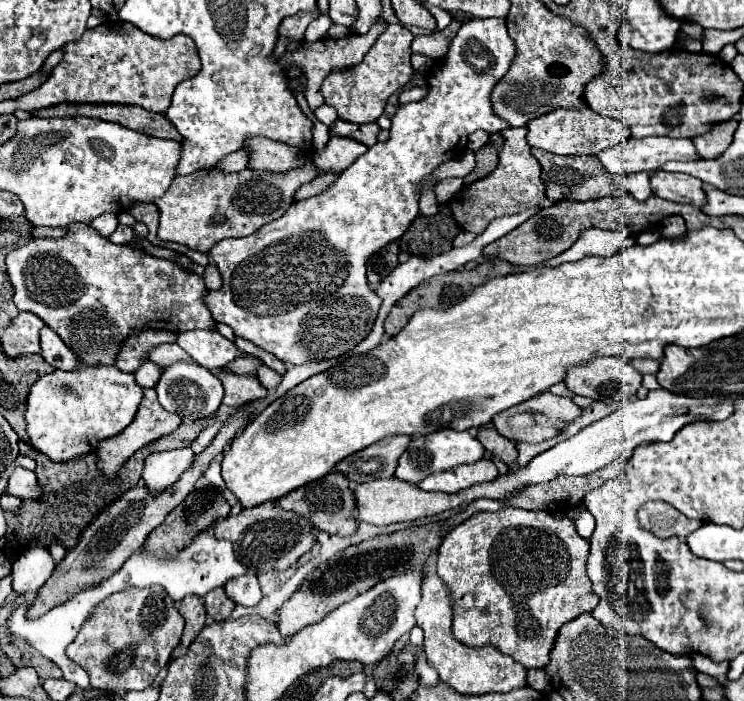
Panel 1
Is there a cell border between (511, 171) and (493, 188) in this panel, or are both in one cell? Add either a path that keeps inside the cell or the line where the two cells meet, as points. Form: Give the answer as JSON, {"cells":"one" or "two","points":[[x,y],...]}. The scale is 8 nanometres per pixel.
{"cells":"one","points":[[498,180]]}

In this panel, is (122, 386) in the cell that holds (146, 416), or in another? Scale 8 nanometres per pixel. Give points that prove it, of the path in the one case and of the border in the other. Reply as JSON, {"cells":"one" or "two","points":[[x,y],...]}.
{"cells":"two","points":[[96,451],[101,440],[111,439],[111,436],[115,437],[117,434],[120,434],[135,419],[135,414],[143,397],[143,389]]}

